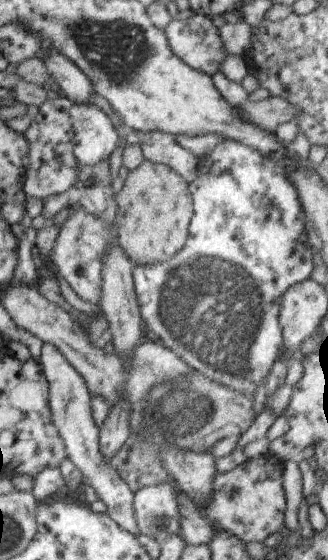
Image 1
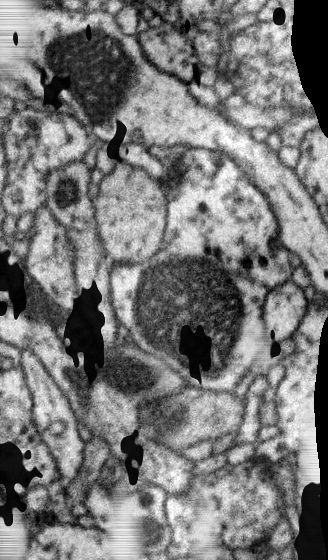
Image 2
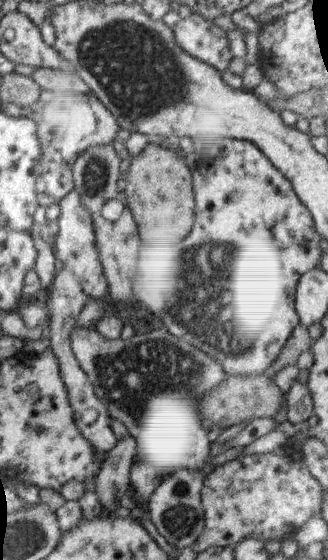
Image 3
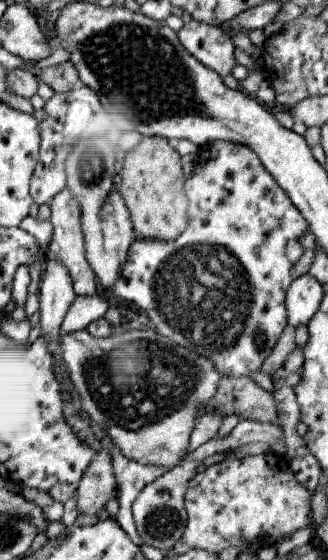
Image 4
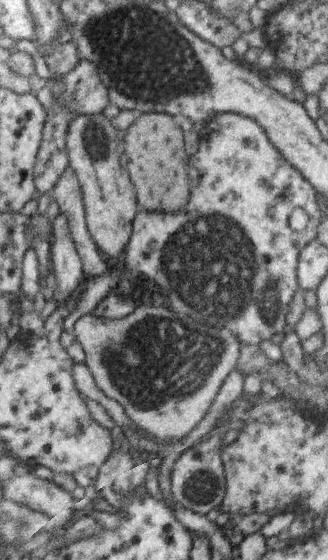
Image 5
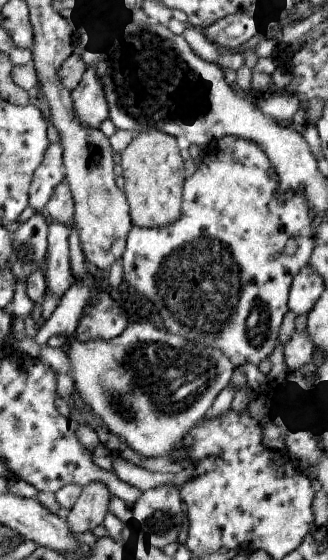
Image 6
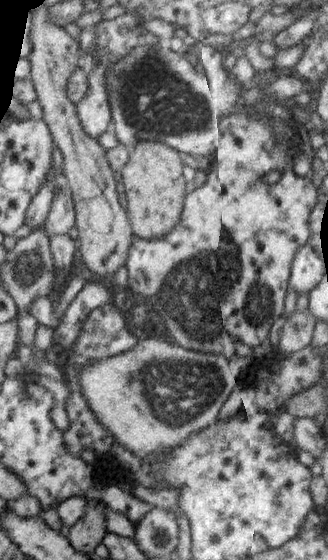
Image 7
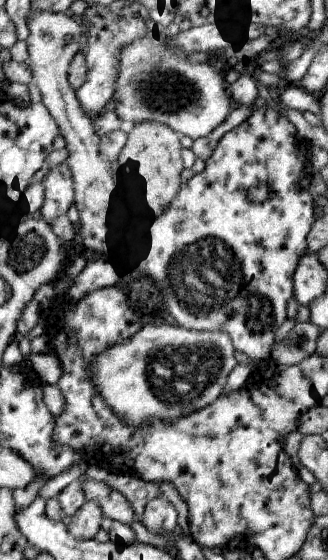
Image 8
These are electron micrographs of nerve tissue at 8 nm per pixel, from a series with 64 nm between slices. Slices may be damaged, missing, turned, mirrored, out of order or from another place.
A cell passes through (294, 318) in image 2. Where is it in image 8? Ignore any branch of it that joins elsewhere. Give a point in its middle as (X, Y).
(311, 279)

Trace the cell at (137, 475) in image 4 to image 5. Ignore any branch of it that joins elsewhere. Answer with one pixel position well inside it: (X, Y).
(233, 386)

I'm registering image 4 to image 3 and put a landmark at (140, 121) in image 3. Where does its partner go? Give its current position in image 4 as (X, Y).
(137, 122)

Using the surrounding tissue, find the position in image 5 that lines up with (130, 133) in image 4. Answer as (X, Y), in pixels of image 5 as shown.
(131, 112)

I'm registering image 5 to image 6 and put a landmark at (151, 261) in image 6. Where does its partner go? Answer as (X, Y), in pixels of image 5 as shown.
(159, 239)

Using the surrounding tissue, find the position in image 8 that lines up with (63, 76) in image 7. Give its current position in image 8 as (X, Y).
(62, 61)

